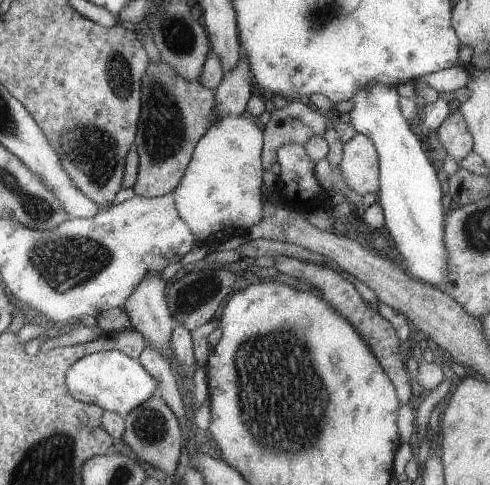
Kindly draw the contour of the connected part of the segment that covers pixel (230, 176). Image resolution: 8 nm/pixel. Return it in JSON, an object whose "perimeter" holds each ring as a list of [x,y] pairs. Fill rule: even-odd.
{"perimeter":[[[247,115],[214,120],[199,138],[182,180],[171,192],[179,217],[190,227],[196,244],[213,248],[226,237],[247,236],[247,230],[262,220],[260,148],[262,134]]]}

